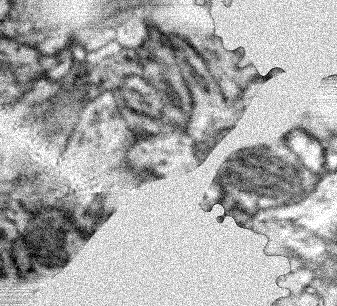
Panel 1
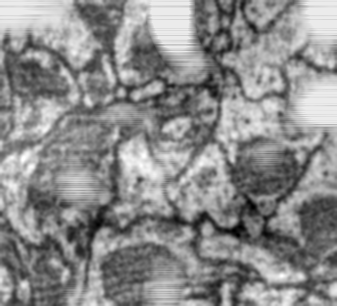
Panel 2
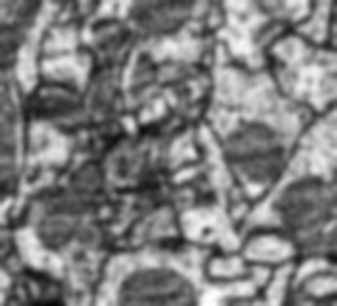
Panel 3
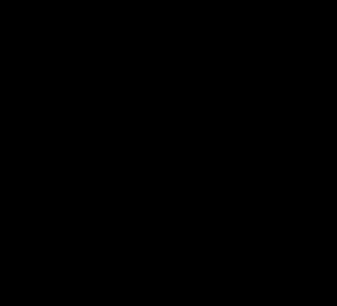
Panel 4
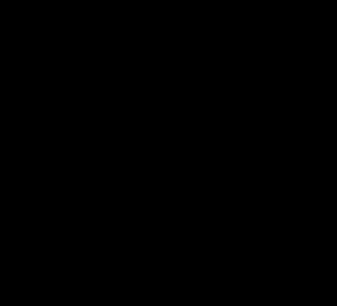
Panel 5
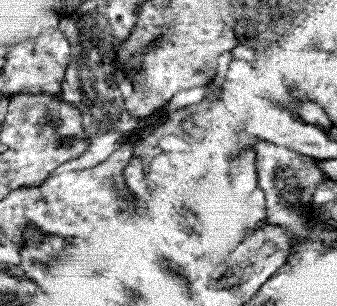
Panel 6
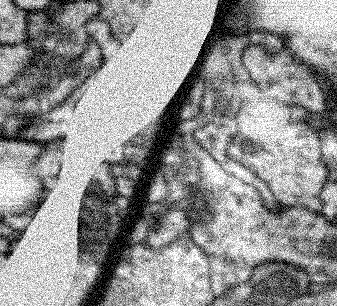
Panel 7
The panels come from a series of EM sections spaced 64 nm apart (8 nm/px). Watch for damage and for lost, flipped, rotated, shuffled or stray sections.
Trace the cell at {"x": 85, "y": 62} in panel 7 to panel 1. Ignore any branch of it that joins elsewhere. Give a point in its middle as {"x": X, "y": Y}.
{"x": 250, "y": 164}

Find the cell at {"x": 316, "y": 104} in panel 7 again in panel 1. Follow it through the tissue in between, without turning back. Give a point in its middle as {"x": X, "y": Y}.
{"x": 38, "y": 18}

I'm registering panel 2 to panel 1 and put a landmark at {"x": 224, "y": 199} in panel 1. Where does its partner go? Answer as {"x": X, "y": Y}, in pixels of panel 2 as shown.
{"x": 250, "y": 206}

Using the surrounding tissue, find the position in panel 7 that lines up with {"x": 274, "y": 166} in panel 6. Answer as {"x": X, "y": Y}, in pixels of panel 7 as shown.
{"x": 101, "y": 176}

